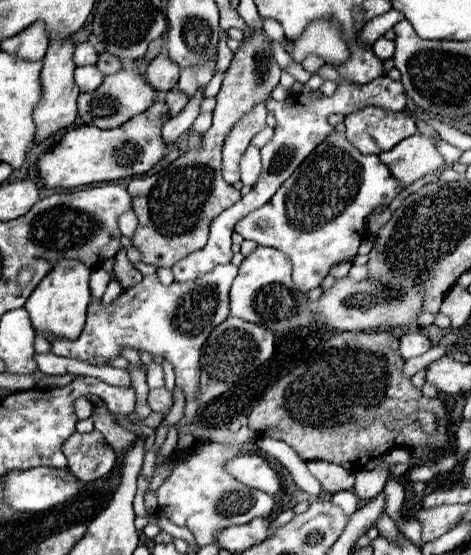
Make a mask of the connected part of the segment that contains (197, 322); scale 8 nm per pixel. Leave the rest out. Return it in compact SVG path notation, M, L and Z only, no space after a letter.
M225 264L225 266L217 266L211 272L207 272L205 276L191 280L191 282L173 282L169 286L161 286L157 274L151 276L143 276L143 280L139 284L135 284L135 288L127 288L123 290L117 300L113 300L113 304L89 304L87 310L87 322L85 328L81 332L81 336L77 340L55 340L51 346L53 354L57 356L69 356L69 358L77 358L83 362L89 362L93 366L107 366L113 358L117 358L121 354L121 348L133 348L137 352L149 352L153 356L161 356L163 360L167 360L169 364L173 364L175 370L176 385L181 386L185 390L185 408L184 416L193 419L200 409L200 402L197 400L199 394L199 370L201 360L201 348L207 340L207 336L213 332L213 328L221 322L225 322L229 318L229 288L233 284L237 276L237 266L233 264Z

